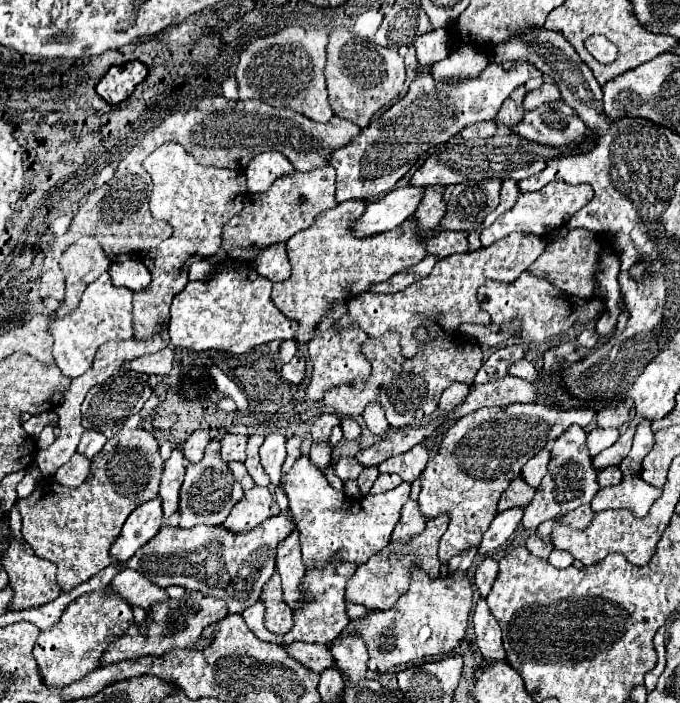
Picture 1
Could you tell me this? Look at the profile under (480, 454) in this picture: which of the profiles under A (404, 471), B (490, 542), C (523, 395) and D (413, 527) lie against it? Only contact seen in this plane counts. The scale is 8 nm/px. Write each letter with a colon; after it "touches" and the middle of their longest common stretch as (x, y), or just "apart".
A: touches (424, 468)
B: touches (486, 530)
C: touches (477, 409)
D: touches (420, 512)

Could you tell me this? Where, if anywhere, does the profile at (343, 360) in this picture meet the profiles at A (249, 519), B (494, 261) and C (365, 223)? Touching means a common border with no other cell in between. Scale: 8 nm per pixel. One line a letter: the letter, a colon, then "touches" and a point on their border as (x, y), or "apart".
A: apart
B: touches (349, 327)
C: apart

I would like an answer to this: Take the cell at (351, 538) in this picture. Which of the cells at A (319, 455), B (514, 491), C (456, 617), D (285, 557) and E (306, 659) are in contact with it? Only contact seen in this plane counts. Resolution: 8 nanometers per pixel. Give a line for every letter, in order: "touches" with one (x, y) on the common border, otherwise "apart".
A: touches (315, 465)
B: apart
C: touches (342, 630)
D: touches (304, 565)
E: touches (303, 642)

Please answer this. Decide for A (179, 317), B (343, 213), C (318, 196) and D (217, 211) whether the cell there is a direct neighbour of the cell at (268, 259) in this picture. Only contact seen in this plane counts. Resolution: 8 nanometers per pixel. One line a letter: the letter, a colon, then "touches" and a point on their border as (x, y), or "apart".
A: touches (261, 274)
B: touches (290, 265)
C: touches (274, 244)
D: apart

